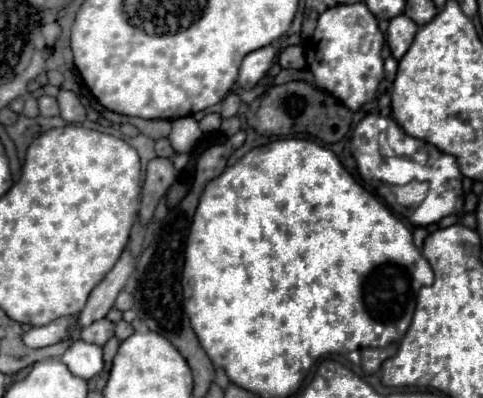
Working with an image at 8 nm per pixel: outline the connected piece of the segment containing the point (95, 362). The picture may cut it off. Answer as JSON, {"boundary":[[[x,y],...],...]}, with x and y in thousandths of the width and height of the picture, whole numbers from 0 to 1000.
{"boundary":[[[159,854],[139,874],[126,905],[155,945],[172,955],[188,955],[213,930],[213,874],[201,864]]]}

